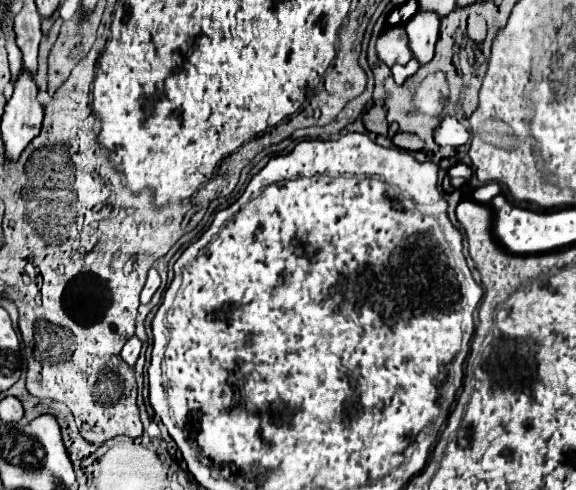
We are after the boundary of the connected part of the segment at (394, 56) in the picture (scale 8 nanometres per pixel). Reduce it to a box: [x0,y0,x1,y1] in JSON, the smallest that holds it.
[376,26,410,68]

